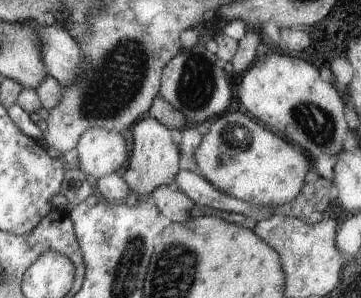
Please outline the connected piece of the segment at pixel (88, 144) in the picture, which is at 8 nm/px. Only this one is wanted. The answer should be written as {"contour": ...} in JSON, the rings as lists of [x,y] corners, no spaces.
{"contour":[[[100,127],[82,133],[76,151],[79,168],[94,179],[118,171],[128,159],[128,147],[121,133]]]}

